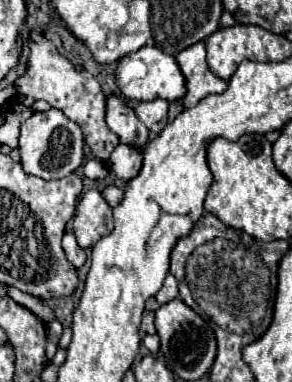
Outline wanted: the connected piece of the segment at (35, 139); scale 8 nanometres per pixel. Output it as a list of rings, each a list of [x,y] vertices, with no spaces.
[[[59,109],[47,113],[33,113],[19,135],[19,151],[23,171],[41,179],[63,179],[83,163],[83,135],[77,123],[69,121]]]

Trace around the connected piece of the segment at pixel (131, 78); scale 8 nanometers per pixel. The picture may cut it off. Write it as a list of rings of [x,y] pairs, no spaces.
[[[141,47],[135,53],[125,55],[115,71],[115,81],[119,87],[119,93],[127,101],[153,101],[153,99],[165,99],[165,101],[177,101],[181,99],[185,87],[183,87],[183,75],[175,63],[175,59],[157,47]]]

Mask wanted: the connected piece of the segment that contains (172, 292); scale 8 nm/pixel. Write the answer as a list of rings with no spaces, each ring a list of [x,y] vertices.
[[[167,275],[165,283],[163,283],[163,287],[159,289],[159,293],[155,295],[155,299],[157,299],[161,305],[165,305],[165,303],[169,303],[171,299],[175,299],[177,295],[179,295],[179,291],[177,291],[177,279],[175,279],[173,275]]]

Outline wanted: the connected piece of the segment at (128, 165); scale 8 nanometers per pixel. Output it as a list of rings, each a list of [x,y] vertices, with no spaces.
[[[117,145],[115,151],[109,157],[109,169],[123,181],[131,181],[133,177],[139,175],[141,169],[141,161],[143,161],[143,153],[135,151],[135,147],[127,147],[127,145]]]

